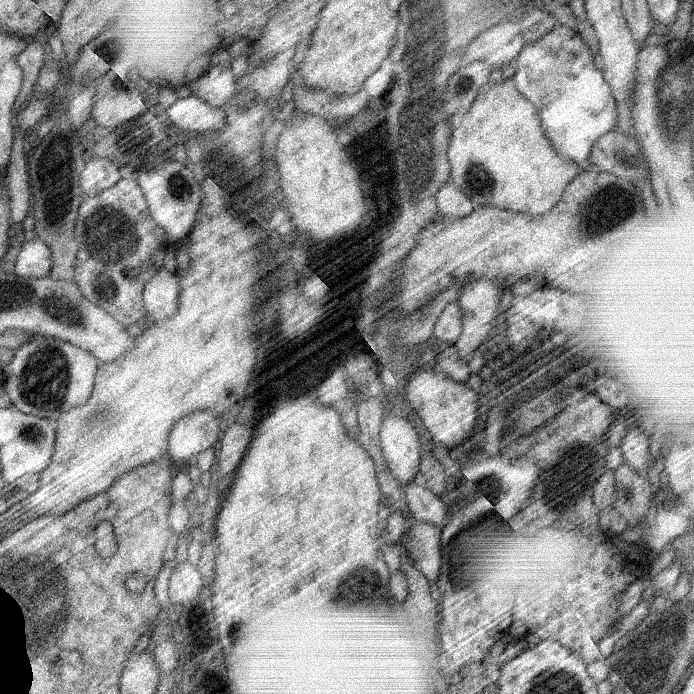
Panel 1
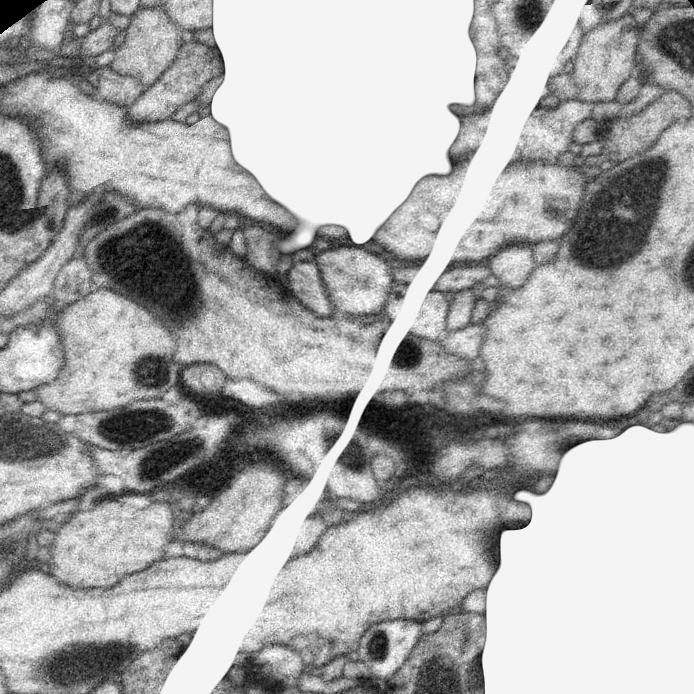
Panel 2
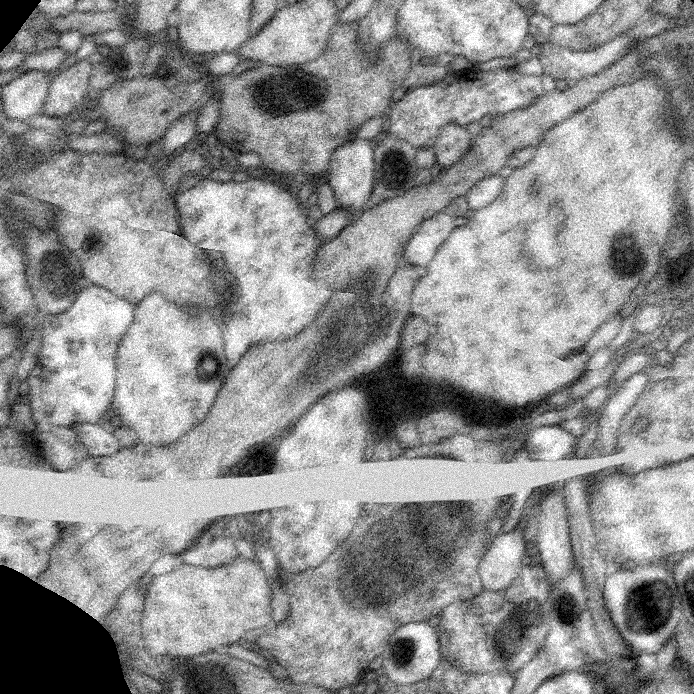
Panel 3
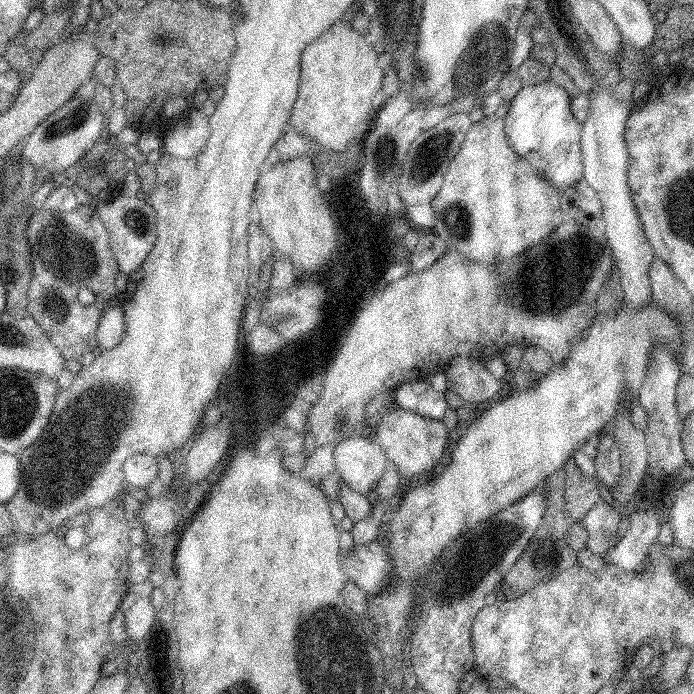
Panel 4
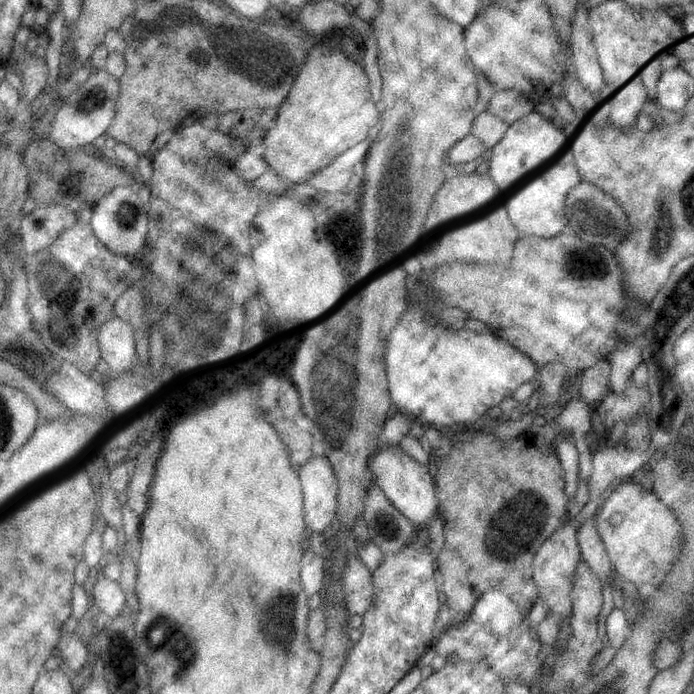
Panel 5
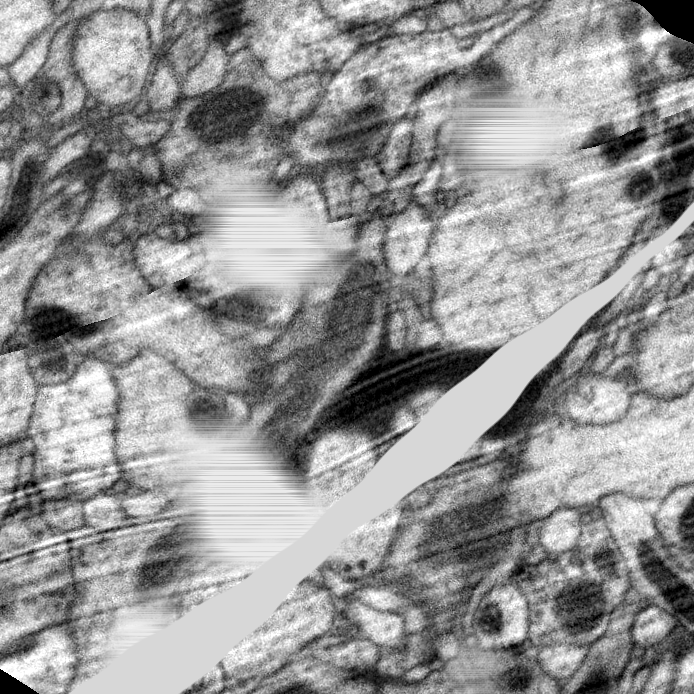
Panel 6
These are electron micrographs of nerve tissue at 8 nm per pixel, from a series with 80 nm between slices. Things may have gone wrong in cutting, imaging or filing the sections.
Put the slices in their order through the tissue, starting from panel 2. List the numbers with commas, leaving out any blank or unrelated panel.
2, 4, 1, 6, 5, 3

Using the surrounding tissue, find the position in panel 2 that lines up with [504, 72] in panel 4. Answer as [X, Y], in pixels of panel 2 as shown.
[8, 417]

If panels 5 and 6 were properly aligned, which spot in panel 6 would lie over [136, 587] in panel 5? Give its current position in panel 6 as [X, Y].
[630, 240]

